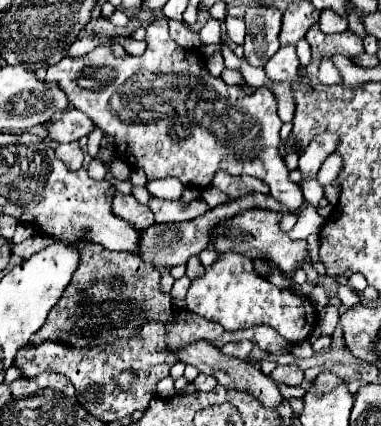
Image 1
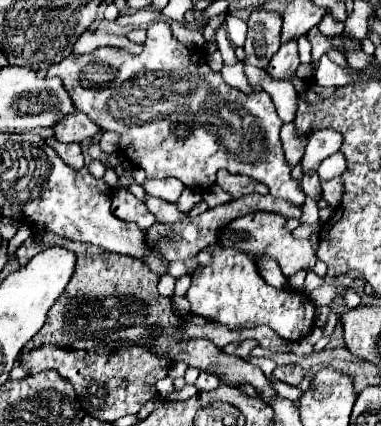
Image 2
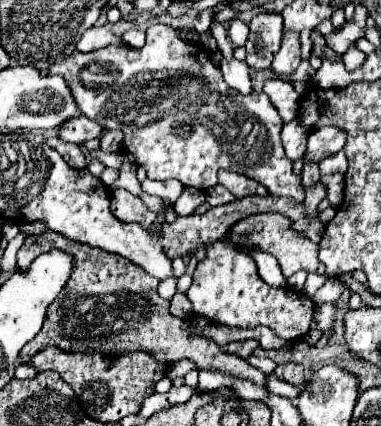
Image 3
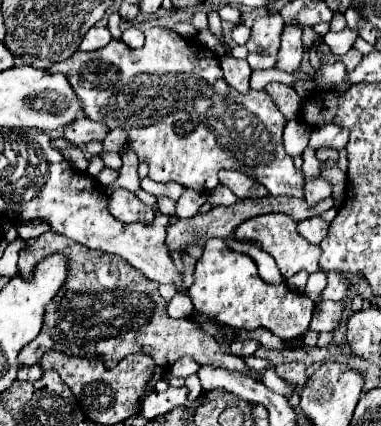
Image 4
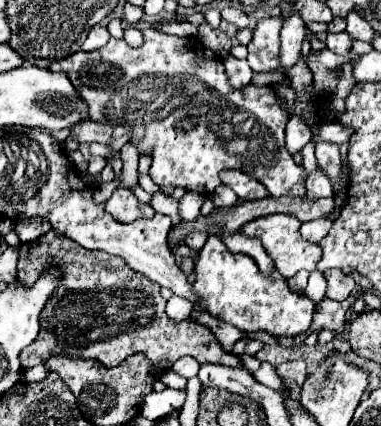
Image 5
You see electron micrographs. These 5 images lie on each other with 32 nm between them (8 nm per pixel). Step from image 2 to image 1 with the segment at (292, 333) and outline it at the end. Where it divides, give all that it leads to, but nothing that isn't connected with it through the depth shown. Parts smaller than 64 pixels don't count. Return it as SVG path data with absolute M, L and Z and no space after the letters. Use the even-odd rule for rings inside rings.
M234 252L220 254L218 262L206 268L206 274L202 278L192 280L186 296L186 306L190 312L218 322L226 330L250 328L258 324L272 326L292 344L304 342L316 326L316 308L312 306L310 298L276 288L272 282L254 272L252 260L246 260L246 256Z

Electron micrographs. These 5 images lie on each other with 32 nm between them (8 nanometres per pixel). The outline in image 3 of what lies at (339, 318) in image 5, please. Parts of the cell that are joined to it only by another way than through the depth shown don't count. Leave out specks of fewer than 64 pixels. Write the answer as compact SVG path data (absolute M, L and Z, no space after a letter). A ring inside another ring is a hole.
M322 304L322 306L316 306L316 312L314 312L314 320L312 320L312 328L318 328L318 330L328 330L332 328L334 324L334 314L336 314L336 306L334 304Z

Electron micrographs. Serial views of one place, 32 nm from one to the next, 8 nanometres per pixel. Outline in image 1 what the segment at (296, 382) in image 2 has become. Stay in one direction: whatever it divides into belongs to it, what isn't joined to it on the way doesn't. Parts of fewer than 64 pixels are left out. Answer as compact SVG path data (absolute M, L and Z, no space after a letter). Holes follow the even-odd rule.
M278 366L270 378L278 384L286 384L286 386L300 386L304 380L304 374L298 366Z

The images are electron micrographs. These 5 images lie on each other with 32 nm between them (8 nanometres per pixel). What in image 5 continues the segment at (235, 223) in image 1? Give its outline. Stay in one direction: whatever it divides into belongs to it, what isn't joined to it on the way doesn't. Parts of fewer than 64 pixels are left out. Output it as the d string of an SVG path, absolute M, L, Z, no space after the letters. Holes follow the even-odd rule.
M270 214L270 216L262 216L262 218L256 218L256 220L250 220L250 224L244 224L240 228L240 234L248 236L248 238L262 240L262 246L272 256L272 260L276 262L278 272L284 278L292 278L300 270L314 272L316 264L318 264L318 260L322 256L320 246L304 240L298 230L300 230L300 222L294 216L288 216L288 214Z

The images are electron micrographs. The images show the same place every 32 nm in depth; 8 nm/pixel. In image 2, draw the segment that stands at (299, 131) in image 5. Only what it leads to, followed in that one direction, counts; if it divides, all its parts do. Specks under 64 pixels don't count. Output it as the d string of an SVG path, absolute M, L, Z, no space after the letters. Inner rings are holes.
M292 122L282 126L280 138L282 138L282 146L284 146L286 160L288 160L290 168L294 168L294 166L298 164L298 160L302 158L302 154L304 154L306 142L302 142L302 140L296 136L296 130L294 130L294 124L292 124Z

